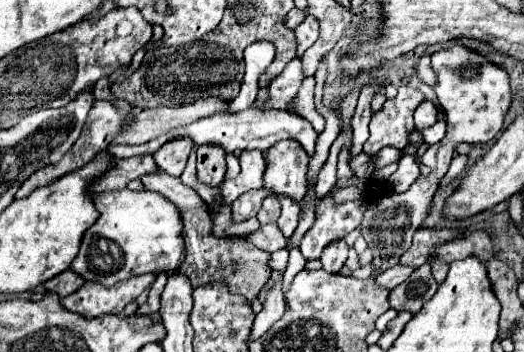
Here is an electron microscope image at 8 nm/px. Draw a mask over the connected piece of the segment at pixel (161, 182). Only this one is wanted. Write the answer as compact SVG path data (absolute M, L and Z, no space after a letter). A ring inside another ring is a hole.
M154 171L154 173L144 175L140 181L142 181L144 189L160 193L170 203L174 203L180 211L182 237L186 243L186 257L184 257L184 263L178 271L182 271L184 275L190 277L192 287L200 287L200 285L206 285L210 281L224 281L230 287L230 291L252 301L272 273L272 269L268 267L270 253L250 247L250 243L246 243L246 239L240 239L240 237L216 239L212 235L212 221L210 221L210 213L208 213L206 203L200 199L200 195L194 189L186 187L180 181L180 177L166 175L164 171Z

